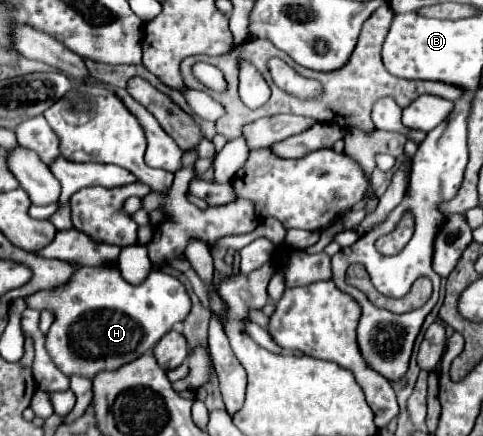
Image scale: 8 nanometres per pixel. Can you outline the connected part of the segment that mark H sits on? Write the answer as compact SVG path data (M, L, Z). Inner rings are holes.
M117 265L79 269L69 283L27 297L27 305L37 311L55 311L57 319L47 333L47 351L67 377L83 375L89 379L103 369L121 367L149 353L191 311L191 299L175 277L151 271L141 285L131 285L121 277Z

